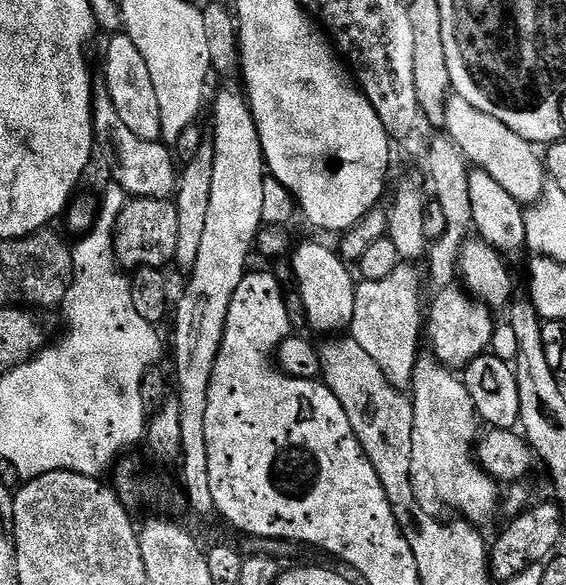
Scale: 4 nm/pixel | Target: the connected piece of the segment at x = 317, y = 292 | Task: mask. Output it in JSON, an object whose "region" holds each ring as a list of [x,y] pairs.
{"region":[[[304,243],[292,255],[292,275],[296,278],[296,287],[300,290],[300,303],[304,306],[304,315],[316,331],[344,333],[351,328],[354,317],[354,297],[356,283],[345,263],[332,247],[323,247],[320,243]]]}

